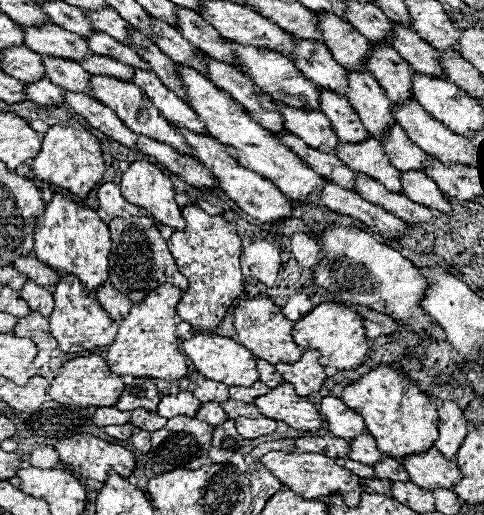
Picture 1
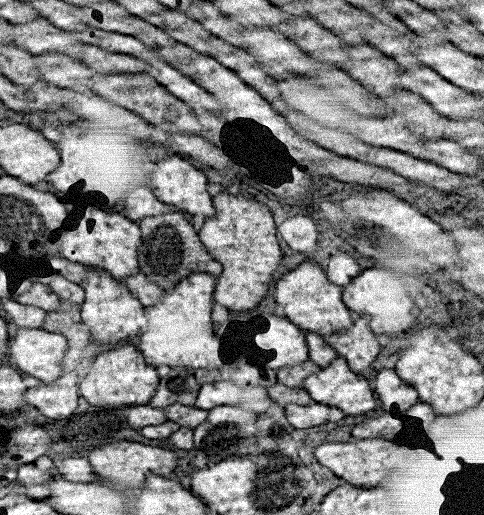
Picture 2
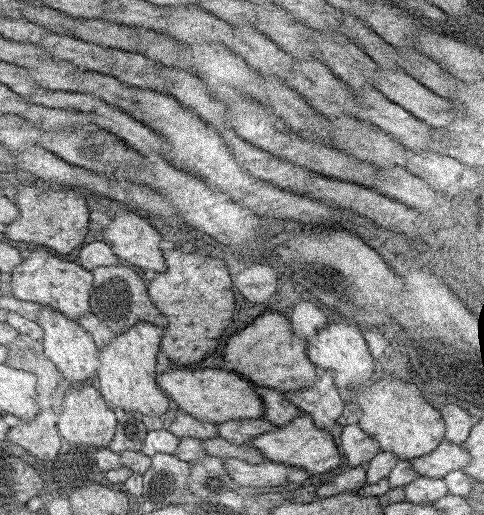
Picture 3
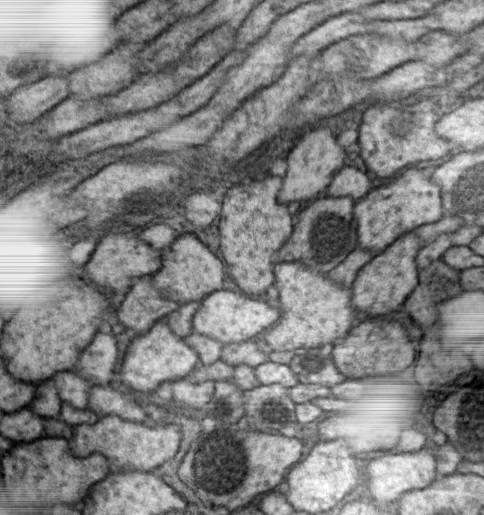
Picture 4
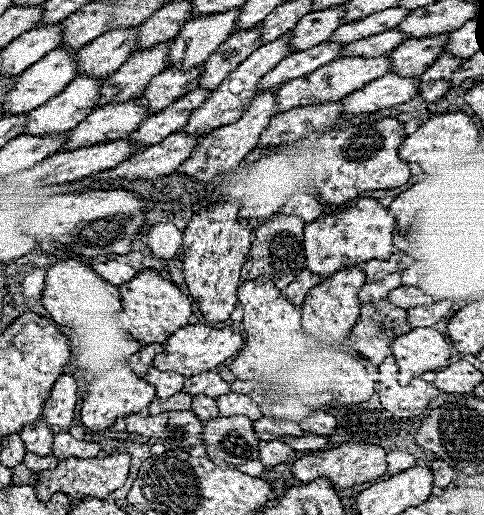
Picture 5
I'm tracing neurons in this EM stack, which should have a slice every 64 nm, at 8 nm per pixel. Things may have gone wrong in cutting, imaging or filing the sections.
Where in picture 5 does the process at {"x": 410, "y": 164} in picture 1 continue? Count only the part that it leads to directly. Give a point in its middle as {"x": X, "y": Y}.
{"x": 78, "y": 98}

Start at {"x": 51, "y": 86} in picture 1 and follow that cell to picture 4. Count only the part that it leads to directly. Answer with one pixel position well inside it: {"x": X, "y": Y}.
{"x": 460, "y": 75}

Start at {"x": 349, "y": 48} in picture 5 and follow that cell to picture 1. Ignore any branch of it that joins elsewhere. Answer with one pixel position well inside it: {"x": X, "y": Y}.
{"x": 94, "y": 65}

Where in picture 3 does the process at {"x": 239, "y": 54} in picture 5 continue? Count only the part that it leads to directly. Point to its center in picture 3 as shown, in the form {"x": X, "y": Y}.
{"x": 192, "y": 92}

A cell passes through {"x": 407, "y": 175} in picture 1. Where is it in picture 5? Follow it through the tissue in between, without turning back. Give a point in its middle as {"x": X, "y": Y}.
{"x": 21, "y": 153}

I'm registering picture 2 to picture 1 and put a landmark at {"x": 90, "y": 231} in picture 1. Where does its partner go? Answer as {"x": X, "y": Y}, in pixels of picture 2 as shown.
{"x": 121, "y": 233}

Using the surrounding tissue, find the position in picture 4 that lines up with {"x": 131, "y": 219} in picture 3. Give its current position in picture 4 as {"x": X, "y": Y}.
{"x": 313, "y": 140}

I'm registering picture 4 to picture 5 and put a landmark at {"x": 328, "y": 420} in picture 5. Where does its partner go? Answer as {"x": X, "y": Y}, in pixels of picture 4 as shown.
{"x": 358, "y": 386}

